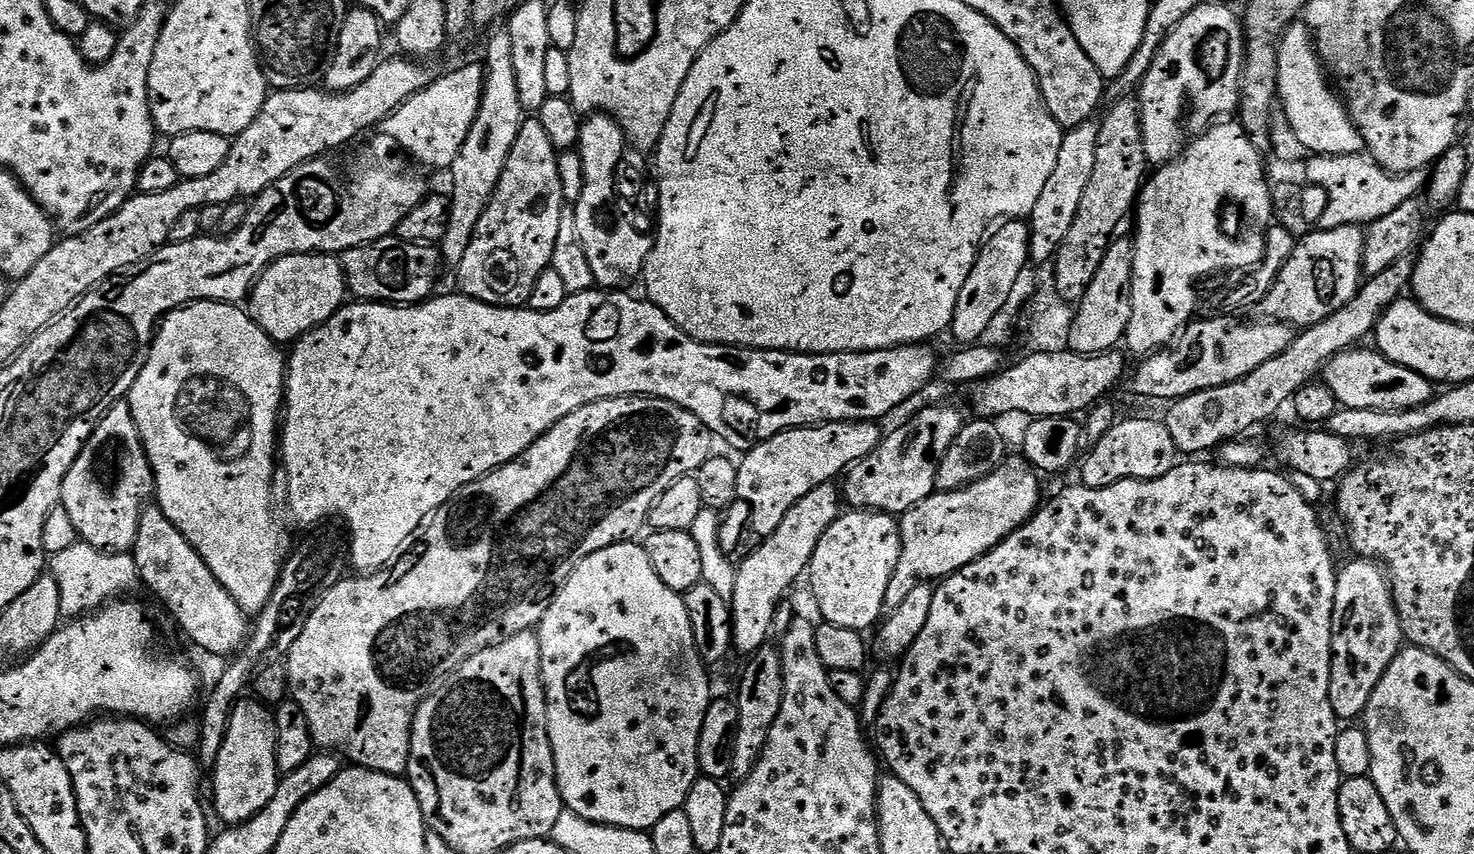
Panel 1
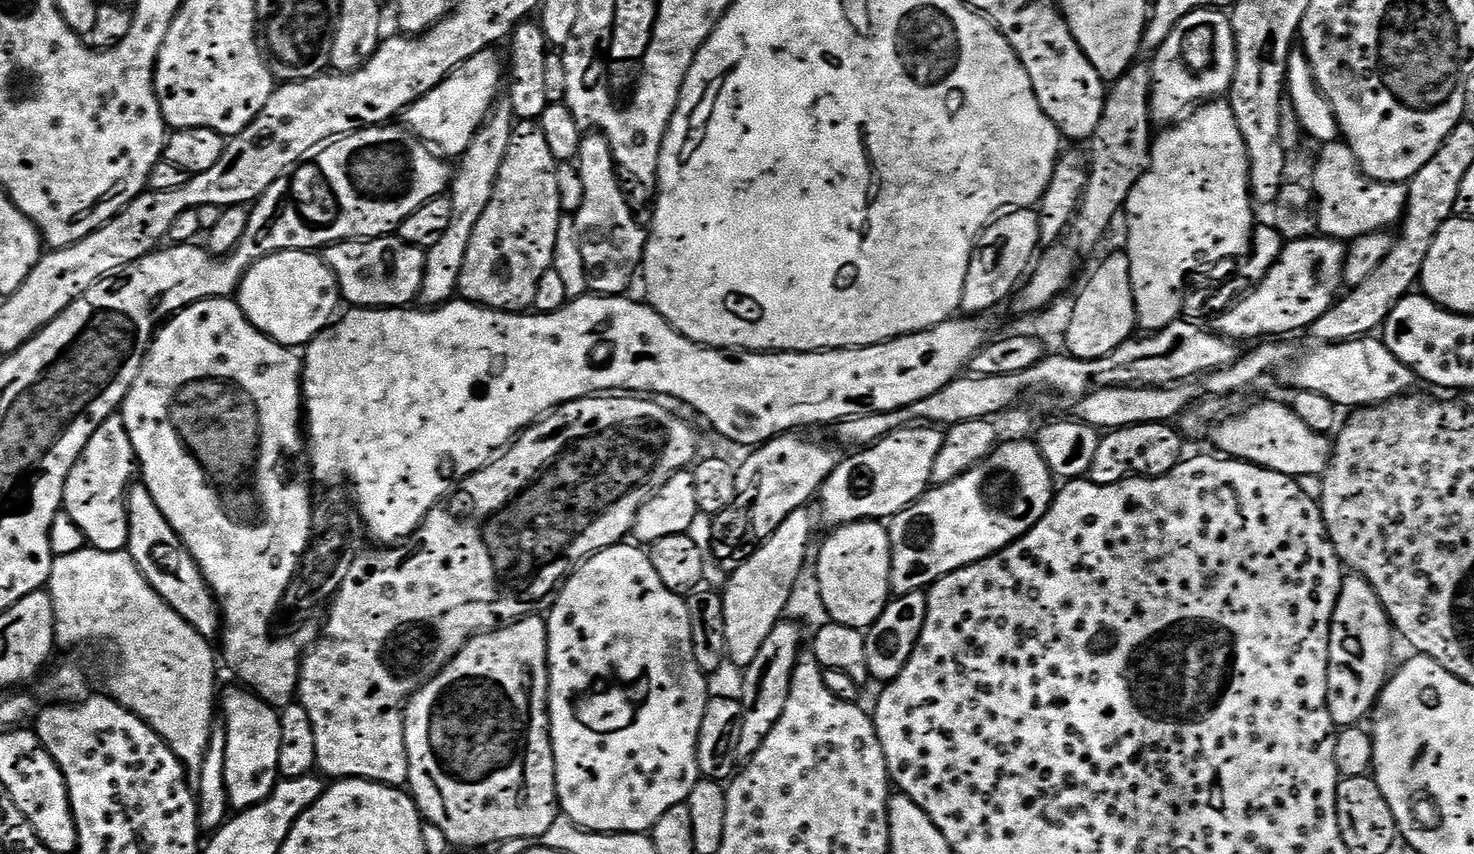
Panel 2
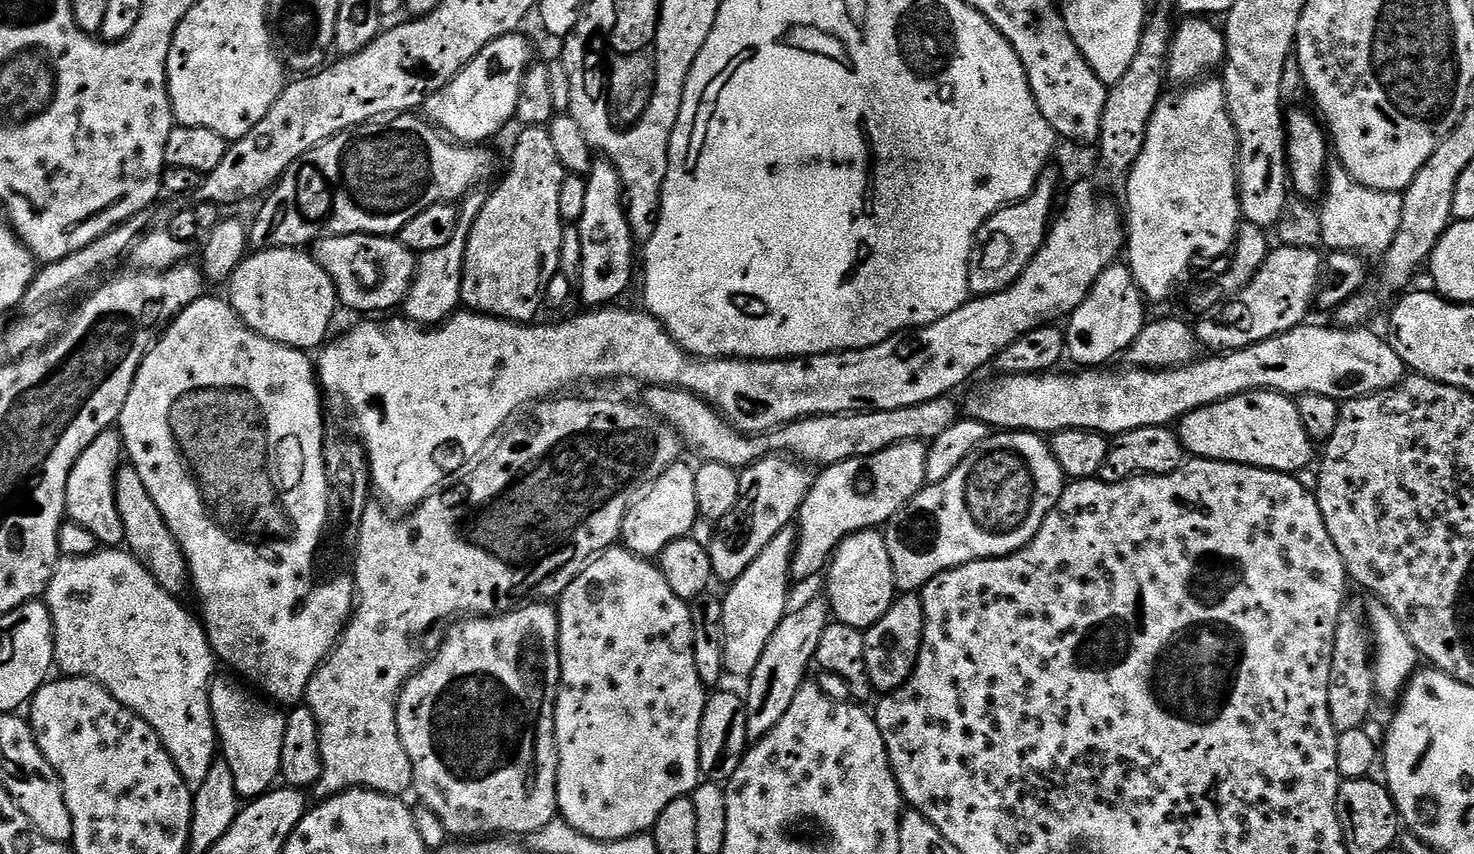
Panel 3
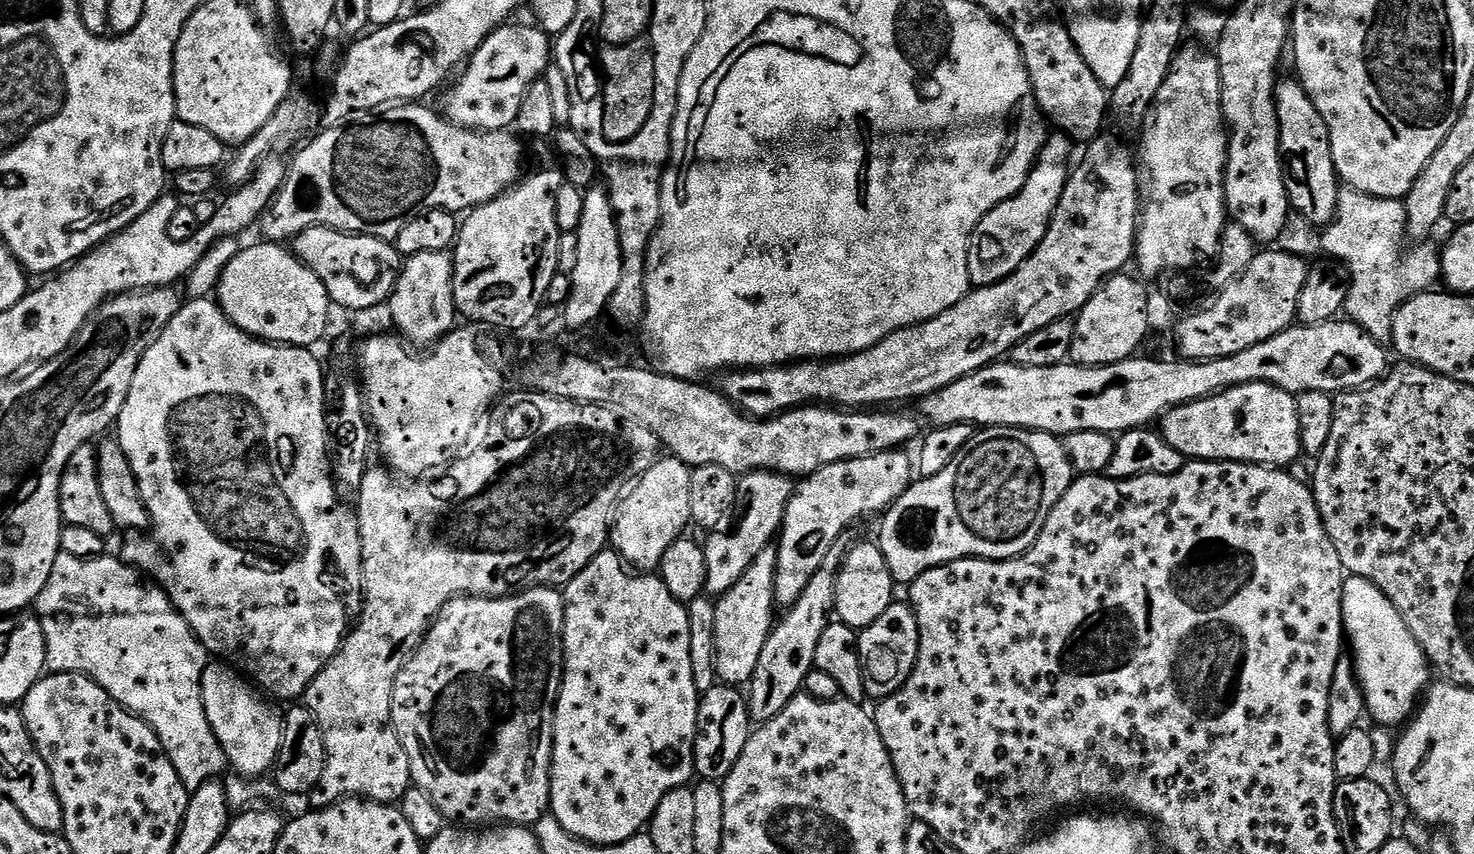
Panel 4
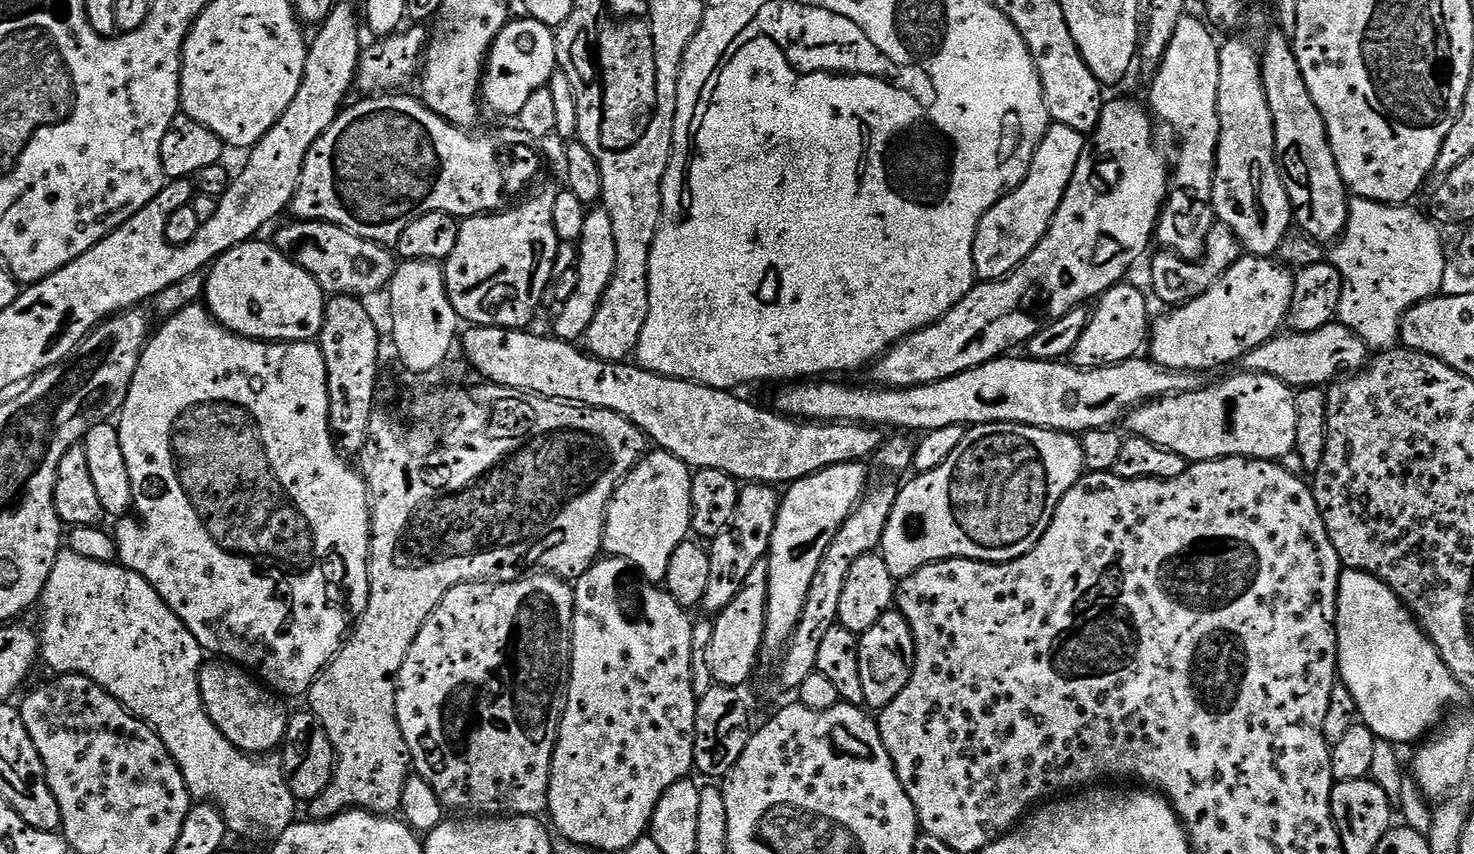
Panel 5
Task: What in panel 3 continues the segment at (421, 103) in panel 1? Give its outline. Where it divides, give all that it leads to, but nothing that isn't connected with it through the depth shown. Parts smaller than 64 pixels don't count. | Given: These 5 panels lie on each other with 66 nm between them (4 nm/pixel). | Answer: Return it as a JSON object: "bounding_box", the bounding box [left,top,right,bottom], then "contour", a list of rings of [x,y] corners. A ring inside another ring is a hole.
{"bounding_box":[422,31,534,146],"contour":[[[514,31],[490,42],[446,87],[431,93],[422,106],[428,123],[453,141],[469,146],[483,145],[488,142],[484,140],[498,135],[504,124],[513,123],[519,88],[534,58],[527,38],[520,35]]]}

